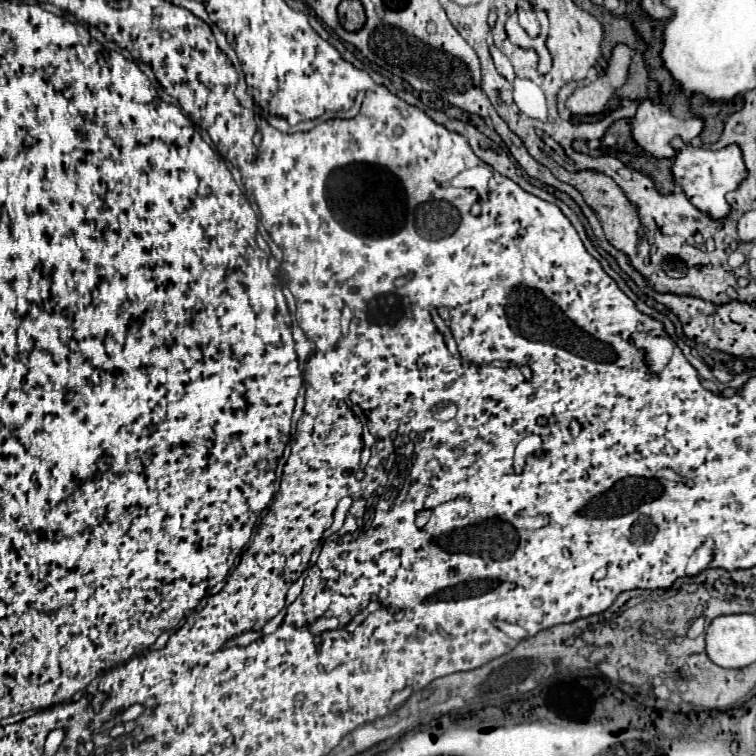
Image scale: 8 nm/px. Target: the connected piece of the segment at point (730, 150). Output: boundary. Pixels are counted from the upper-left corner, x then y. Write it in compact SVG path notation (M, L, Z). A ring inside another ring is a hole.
M736 144L726 146L724 150L706 150L696 146L684 146L676 152L674 166L674 184L682 188L686 198L704 214L710 218L724 218L730 212L730 206L726 202L726 194L736 190L738 184L746 178L746 166L740 154L740 148Z

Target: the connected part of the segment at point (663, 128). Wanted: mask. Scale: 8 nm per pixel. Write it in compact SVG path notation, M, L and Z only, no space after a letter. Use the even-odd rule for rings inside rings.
M644 100L638 106L638 112L632 120L632 138L642 150L652 154L654 158L674 156L674 148L670 146L670 140L674 136L680 136L688 144L700 132L702 132L700 118L680 120L672 116L666 106L652 104L650 100Z

